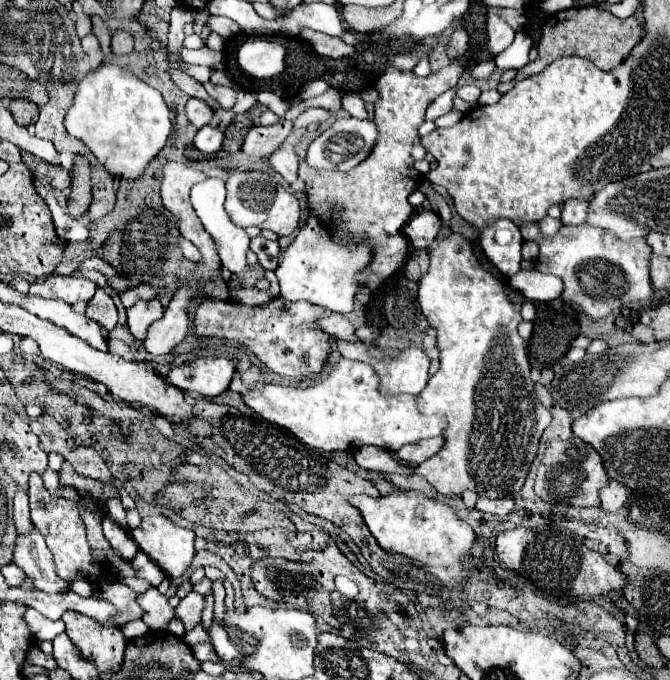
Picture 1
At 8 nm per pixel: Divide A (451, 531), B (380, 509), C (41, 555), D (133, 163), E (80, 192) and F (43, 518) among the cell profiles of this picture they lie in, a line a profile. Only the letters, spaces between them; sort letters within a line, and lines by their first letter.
A B
C
D
E
F

